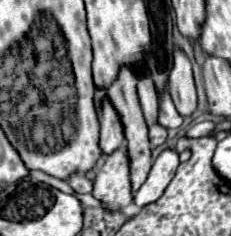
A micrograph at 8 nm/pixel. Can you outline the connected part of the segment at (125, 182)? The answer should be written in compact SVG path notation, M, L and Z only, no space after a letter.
M120 146L120 150L114 150L104 158L104 164L94 180L92 196L102 200L110 210L120 210L132 202L130 158L126 146Z

